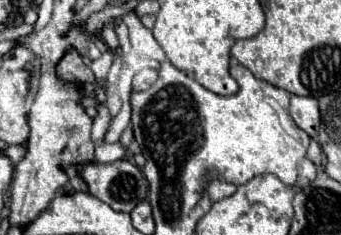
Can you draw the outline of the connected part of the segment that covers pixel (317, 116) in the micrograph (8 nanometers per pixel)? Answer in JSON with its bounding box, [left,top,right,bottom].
[289,95,321,137]

